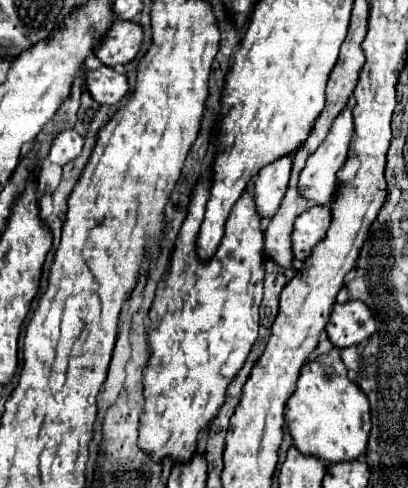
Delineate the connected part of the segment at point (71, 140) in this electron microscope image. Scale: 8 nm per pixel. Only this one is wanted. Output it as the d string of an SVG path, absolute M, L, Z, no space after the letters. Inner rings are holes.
M61 130L59 134L55 134L47 158L53 164L65 166L81 154L81 148L83 148L83 138L75 130Z

